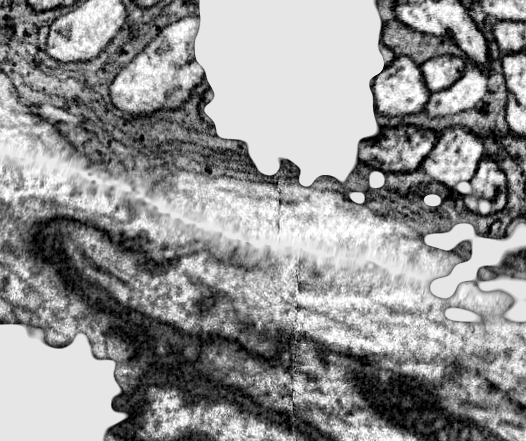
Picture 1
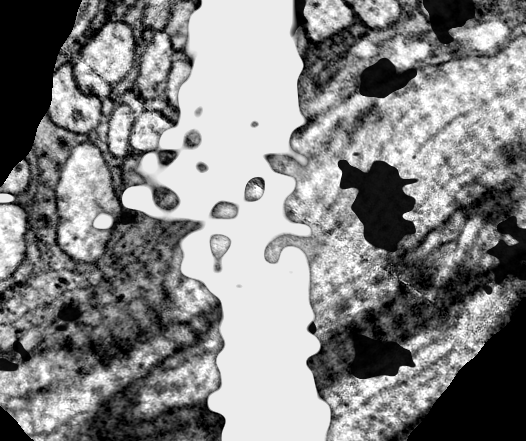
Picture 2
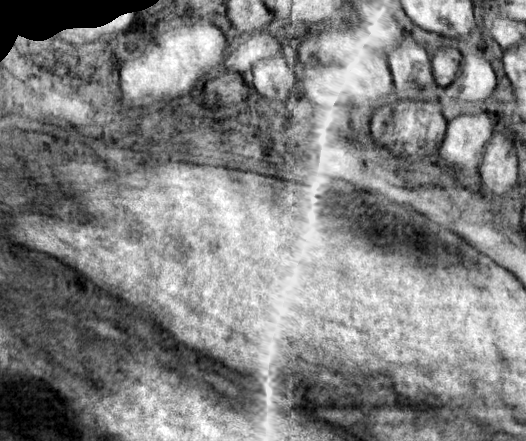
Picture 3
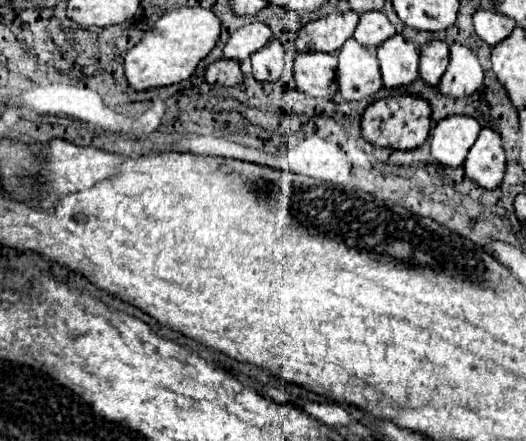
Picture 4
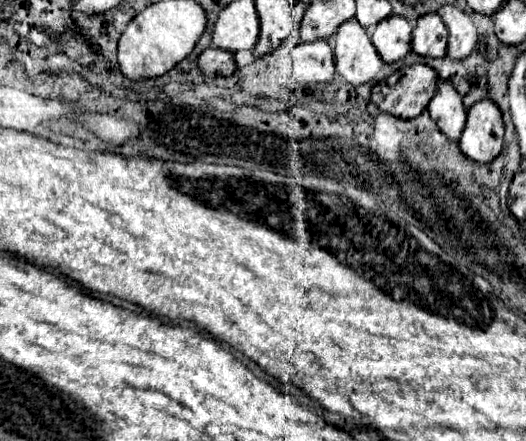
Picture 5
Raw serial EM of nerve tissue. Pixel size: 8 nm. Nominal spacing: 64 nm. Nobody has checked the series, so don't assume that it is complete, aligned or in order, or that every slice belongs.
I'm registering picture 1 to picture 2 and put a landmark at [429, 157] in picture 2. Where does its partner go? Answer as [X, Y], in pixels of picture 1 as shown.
[417, 320]

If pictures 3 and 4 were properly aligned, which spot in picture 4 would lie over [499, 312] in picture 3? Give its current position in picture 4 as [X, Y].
[492, 307]

